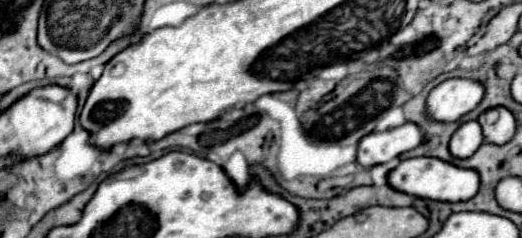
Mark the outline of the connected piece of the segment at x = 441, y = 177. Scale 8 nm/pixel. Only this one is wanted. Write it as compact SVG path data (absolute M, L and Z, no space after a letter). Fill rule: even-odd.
M414 157L414 159L404 159L400 165L390 171L388 183L402 193L422 197L422 199L432 199L432 201L468 201L472 199L478 189L480 189L480 175L474 169L462 169L456 167L454 163L436 159L436 157Z

